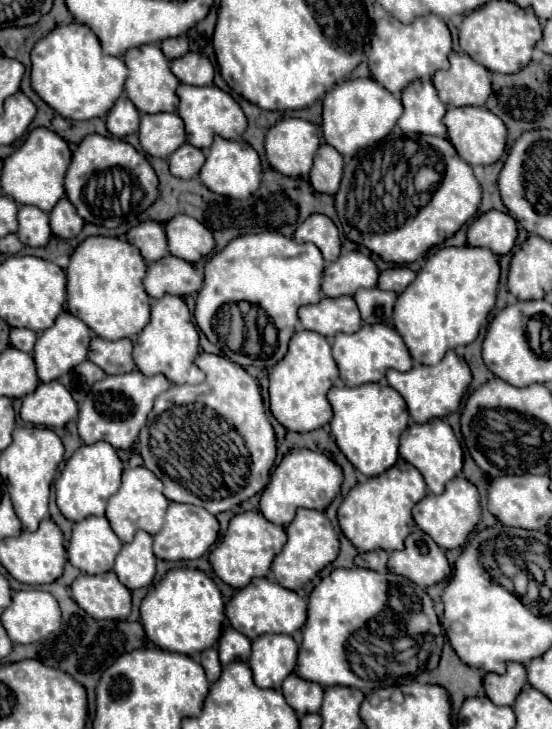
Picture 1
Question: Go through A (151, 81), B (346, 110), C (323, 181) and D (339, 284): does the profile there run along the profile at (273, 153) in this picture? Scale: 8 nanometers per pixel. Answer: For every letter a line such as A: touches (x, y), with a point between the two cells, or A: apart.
A: apart
B: touches (321, 134)
C: touches (313, 158)
D: apart

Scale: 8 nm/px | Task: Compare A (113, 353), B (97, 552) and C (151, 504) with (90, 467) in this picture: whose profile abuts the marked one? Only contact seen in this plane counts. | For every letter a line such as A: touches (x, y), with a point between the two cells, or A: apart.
A: apart
B: touches (87, 516)
C: touches (116, 491)

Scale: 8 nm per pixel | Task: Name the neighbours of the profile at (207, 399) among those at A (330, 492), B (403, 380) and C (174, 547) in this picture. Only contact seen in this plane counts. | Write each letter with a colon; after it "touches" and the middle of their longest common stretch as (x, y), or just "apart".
A: touches (268, 482)
B: apart
C: touches (195, 505)

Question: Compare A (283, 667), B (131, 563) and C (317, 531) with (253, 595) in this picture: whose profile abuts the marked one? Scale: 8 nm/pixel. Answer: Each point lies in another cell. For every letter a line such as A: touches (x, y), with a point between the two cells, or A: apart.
A: touches (271, 632)
B: apart
C: touches (283, 585)

